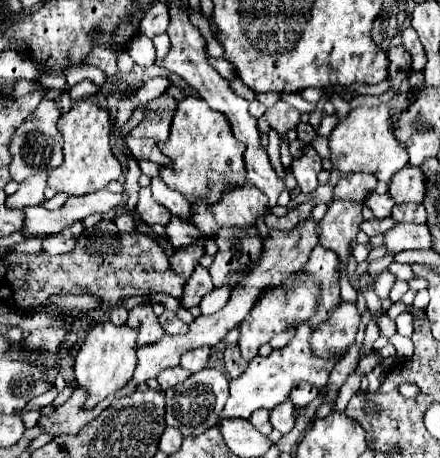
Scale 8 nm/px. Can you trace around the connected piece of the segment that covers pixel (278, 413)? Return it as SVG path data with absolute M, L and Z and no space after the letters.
M291 400L281 402L277 408L271 410L271 424L275 430L287 434L295 426L295 404Z

